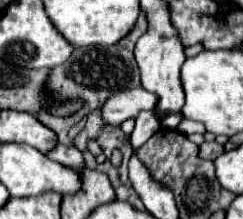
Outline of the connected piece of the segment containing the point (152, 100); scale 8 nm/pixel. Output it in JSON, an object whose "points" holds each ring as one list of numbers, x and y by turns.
{"points":[[136,87,130,91,120,91,114,99,106,99,102,107,102,117,108,125,120,125,126,119,136,119,142,111,154,111,158,103,158,95,146,91,144,87]]}

